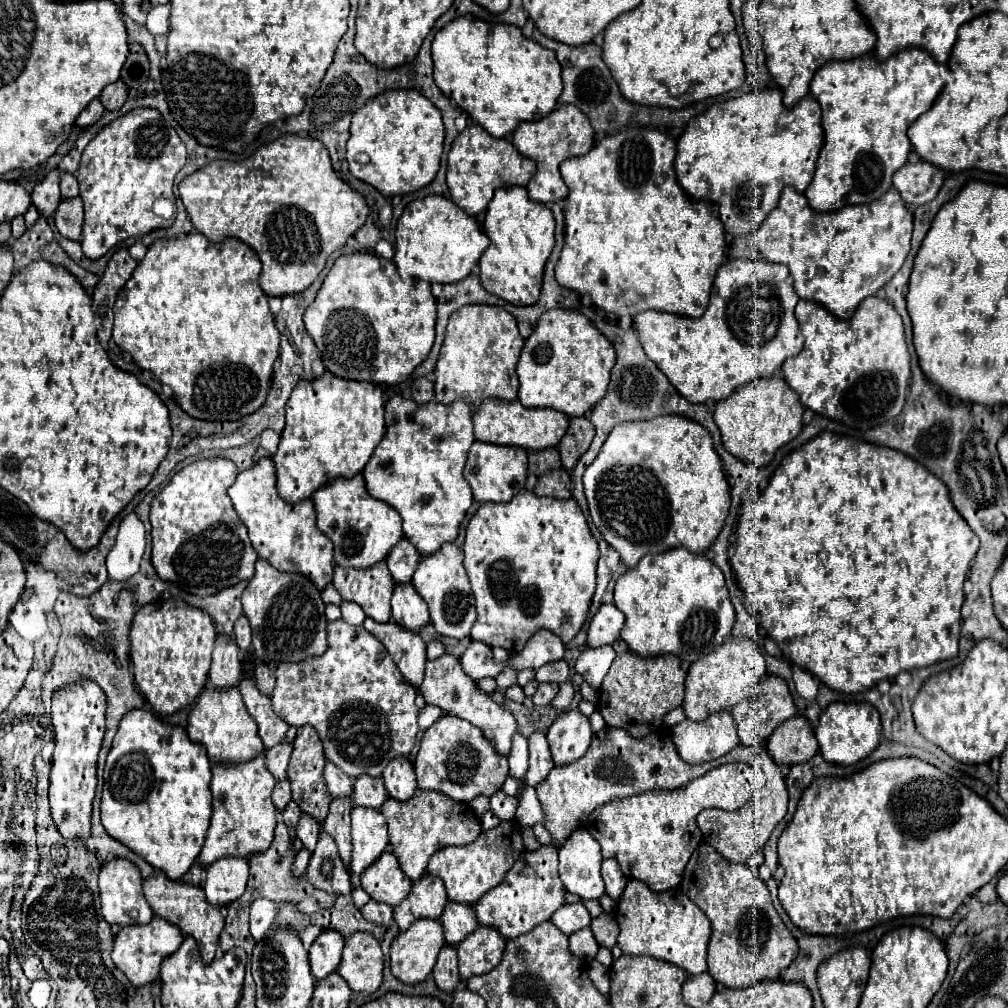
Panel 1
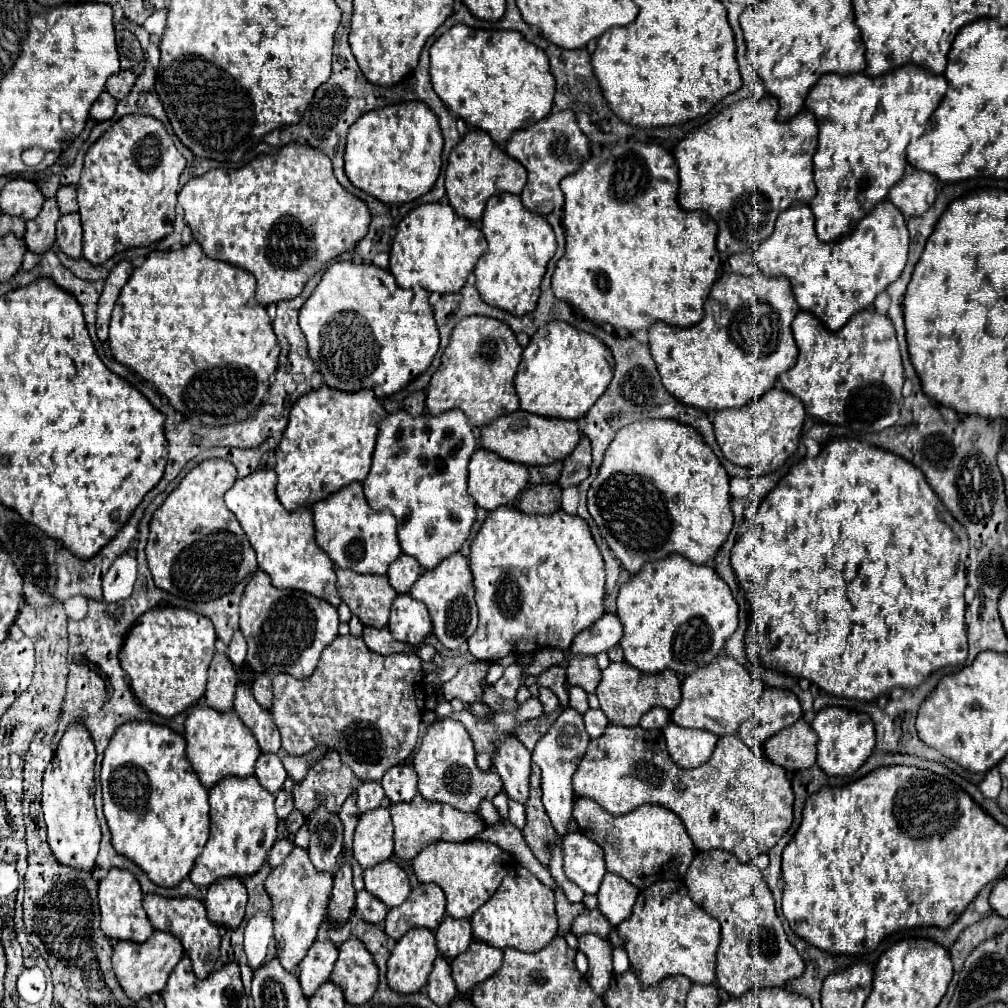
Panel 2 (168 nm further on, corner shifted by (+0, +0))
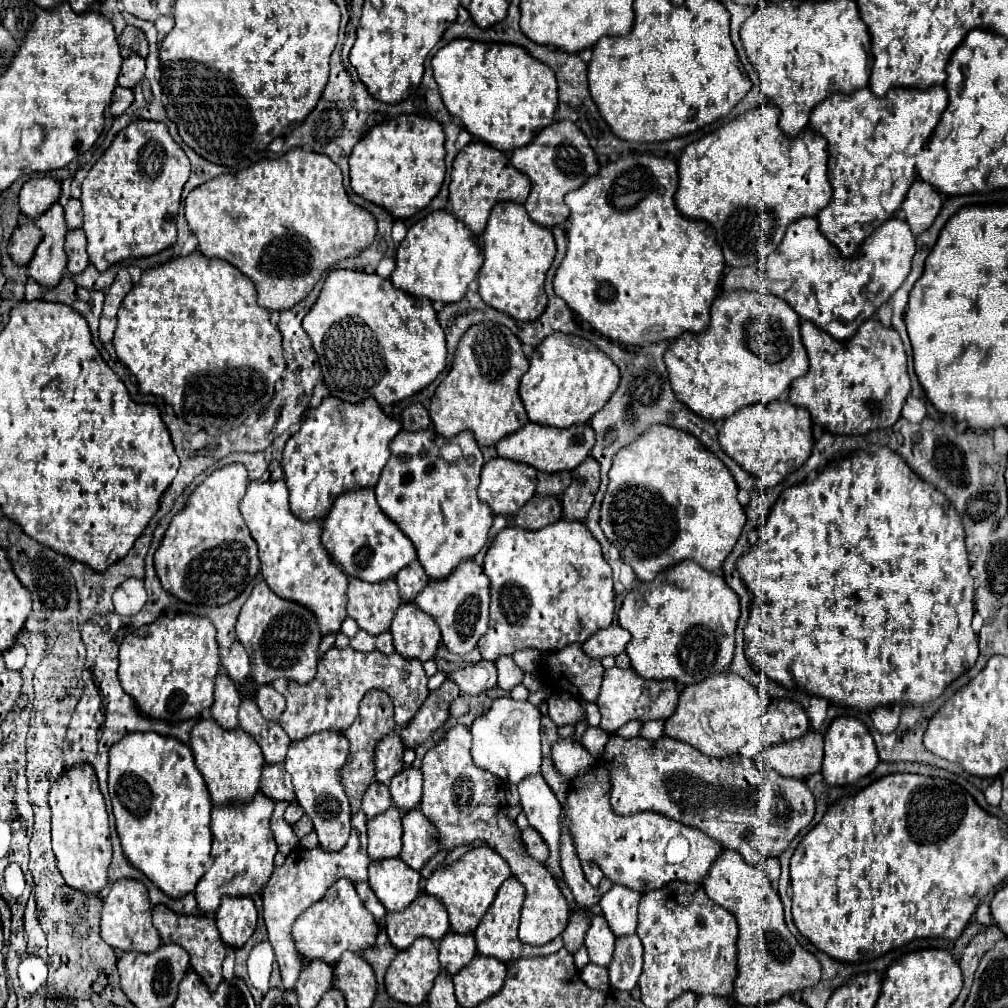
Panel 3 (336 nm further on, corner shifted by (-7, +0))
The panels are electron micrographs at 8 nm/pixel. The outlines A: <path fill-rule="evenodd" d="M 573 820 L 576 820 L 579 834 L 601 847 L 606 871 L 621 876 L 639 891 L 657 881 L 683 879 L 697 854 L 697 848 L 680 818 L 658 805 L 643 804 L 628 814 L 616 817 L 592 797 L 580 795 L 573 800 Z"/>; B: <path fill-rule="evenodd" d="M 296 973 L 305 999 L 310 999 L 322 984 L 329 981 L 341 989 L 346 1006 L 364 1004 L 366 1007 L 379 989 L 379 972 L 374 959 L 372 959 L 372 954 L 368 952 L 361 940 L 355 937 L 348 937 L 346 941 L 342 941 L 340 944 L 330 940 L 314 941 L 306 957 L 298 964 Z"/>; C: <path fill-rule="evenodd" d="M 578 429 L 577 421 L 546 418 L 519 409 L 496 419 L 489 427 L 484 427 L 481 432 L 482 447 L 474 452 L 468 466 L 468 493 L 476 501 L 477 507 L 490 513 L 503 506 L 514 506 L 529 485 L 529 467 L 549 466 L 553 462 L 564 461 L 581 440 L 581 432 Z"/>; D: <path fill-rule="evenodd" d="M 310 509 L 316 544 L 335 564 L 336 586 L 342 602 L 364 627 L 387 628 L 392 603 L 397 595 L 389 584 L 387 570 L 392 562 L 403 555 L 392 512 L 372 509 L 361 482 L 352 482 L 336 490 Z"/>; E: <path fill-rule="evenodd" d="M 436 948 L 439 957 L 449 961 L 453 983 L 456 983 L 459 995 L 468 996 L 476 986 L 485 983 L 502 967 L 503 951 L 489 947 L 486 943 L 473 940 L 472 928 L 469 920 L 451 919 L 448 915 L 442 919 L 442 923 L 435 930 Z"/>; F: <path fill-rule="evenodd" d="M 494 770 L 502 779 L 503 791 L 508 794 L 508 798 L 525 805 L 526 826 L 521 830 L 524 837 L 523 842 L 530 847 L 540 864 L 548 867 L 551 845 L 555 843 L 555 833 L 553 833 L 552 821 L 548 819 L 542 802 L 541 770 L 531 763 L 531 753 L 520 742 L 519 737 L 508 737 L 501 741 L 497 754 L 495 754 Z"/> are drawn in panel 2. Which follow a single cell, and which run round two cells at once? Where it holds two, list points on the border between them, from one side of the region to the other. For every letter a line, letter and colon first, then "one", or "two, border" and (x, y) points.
A: one
B: two, border (338, 944), (338, 952), (329, 980)
C: two, border (481, 448), (488, 449), (503, 459), (517, 461), (528, 467)
D: two, border (336, 568), (345, 568), (356, 573), (386, 575)
E: two, border (473, 941), (467, 946), (465, 951), (449, 961)
F: two, border (532, 764), (529, 775), (528, 798), (525, 804)

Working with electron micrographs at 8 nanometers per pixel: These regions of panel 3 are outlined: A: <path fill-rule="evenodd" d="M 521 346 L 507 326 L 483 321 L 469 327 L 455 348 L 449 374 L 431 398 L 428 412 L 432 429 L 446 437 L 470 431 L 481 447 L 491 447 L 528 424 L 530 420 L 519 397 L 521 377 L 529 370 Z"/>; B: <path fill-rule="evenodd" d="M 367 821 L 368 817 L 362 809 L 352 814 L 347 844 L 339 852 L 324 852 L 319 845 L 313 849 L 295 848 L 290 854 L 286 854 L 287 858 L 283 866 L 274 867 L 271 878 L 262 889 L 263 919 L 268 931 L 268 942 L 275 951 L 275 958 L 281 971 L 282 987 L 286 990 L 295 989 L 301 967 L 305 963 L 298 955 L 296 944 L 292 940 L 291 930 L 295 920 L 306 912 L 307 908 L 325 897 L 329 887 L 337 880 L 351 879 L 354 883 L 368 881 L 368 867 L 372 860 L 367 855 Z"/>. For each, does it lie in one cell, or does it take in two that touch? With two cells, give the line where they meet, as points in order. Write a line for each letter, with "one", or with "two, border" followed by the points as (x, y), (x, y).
A: one
B: one

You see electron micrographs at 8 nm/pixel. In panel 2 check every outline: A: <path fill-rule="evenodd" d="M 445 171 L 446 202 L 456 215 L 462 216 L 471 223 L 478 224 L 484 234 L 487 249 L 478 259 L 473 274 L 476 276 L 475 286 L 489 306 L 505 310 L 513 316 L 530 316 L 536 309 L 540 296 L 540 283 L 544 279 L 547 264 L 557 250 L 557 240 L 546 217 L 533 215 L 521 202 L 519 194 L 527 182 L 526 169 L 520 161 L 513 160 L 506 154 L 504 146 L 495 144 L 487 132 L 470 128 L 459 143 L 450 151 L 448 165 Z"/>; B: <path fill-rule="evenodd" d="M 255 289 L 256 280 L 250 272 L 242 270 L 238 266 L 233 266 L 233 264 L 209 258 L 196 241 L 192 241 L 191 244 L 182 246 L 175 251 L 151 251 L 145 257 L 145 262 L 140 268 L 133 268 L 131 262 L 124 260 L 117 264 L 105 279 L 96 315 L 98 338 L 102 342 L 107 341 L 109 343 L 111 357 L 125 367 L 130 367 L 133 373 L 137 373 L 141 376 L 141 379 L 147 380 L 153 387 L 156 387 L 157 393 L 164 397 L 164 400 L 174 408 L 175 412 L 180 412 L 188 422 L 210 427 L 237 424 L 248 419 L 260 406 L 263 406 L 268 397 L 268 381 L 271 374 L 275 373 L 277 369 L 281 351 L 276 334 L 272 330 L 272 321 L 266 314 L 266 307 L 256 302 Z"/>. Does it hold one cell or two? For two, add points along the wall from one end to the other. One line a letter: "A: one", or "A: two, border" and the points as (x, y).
A: two, border (518, 195), (508, 191), (500, 191), (492, 195), (485, 203), (479, 224)
B: two, border (134, 268), (119, 291), (119, 295), (112, 308), (108, 324), (107, 341)

